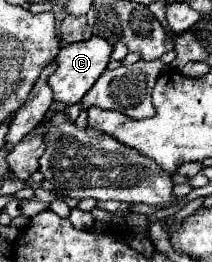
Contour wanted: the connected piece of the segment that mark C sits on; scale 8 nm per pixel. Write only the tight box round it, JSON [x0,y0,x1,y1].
[50,37,112,105]

